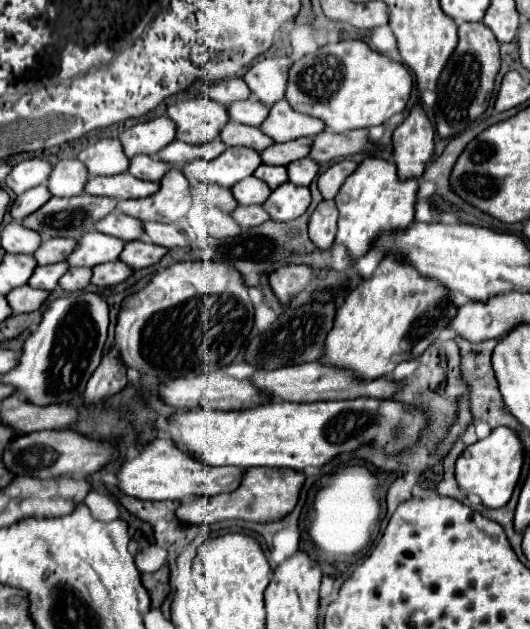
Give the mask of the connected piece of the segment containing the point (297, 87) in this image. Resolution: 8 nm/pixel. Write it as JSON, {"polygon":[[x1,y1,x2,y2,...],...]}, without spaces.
{"polygon":[[344,40,338,44,326,44,318,48,314,54,308,54,302,60,294,62,294,66,290,68,286,100,292,104,292,108,296,108,296,112,324,120,326,130,350,132,356,128,380,126,390,116,402,112,410,100,412,86,414,86,412,72,402,62,394,62,388,56,370,50,362,40]]}

